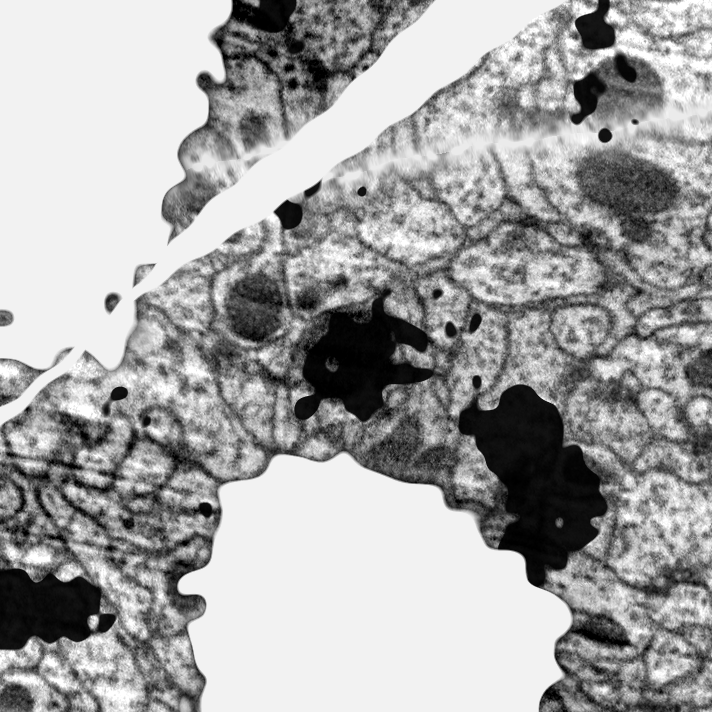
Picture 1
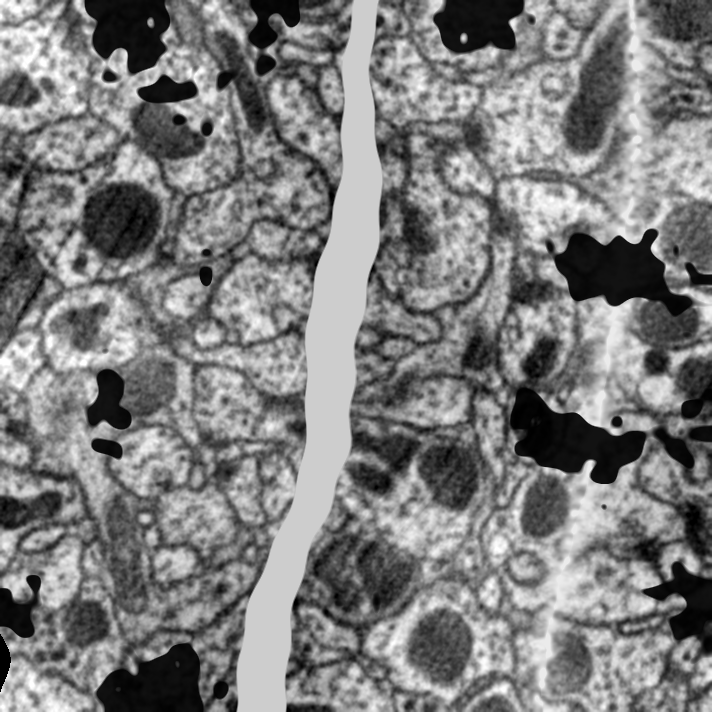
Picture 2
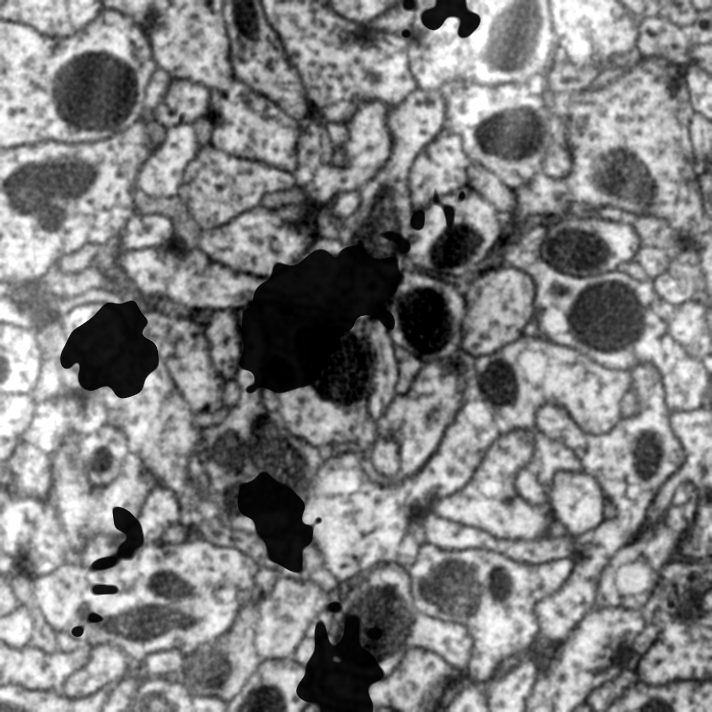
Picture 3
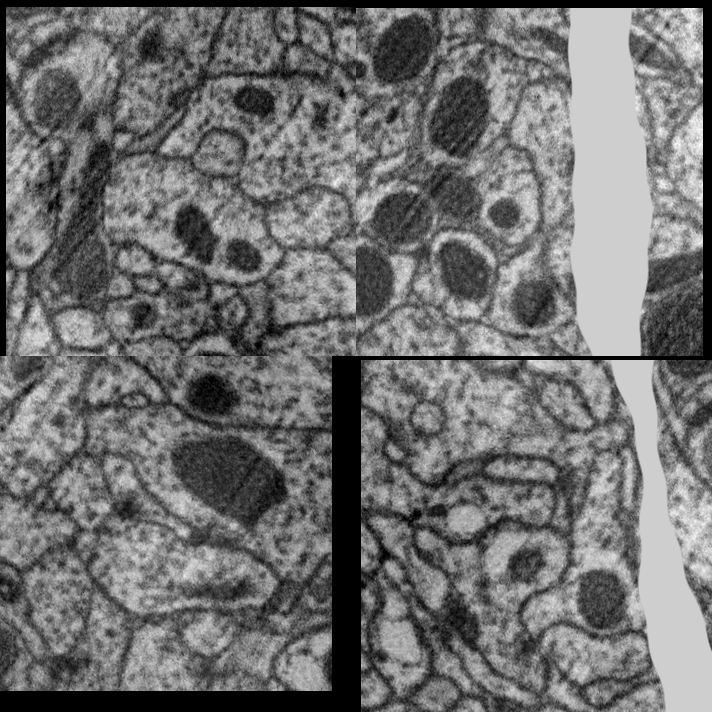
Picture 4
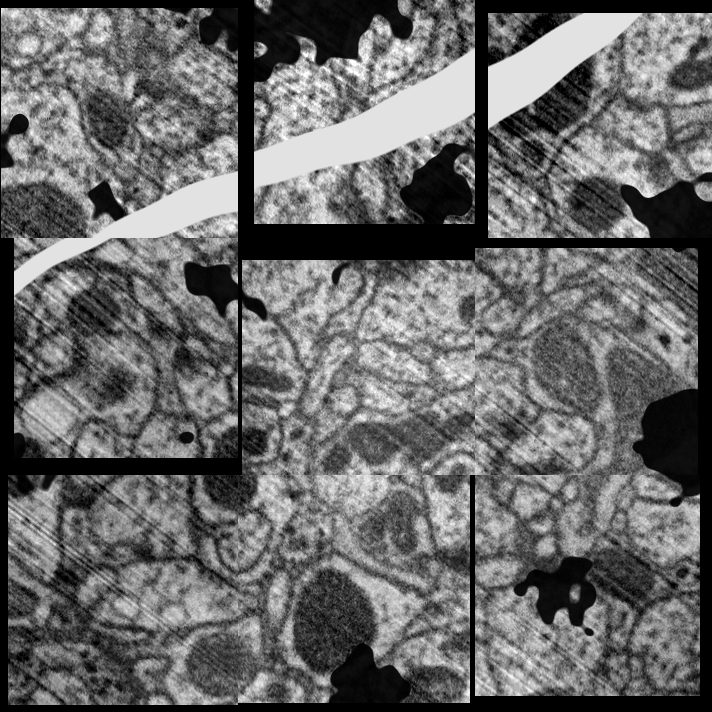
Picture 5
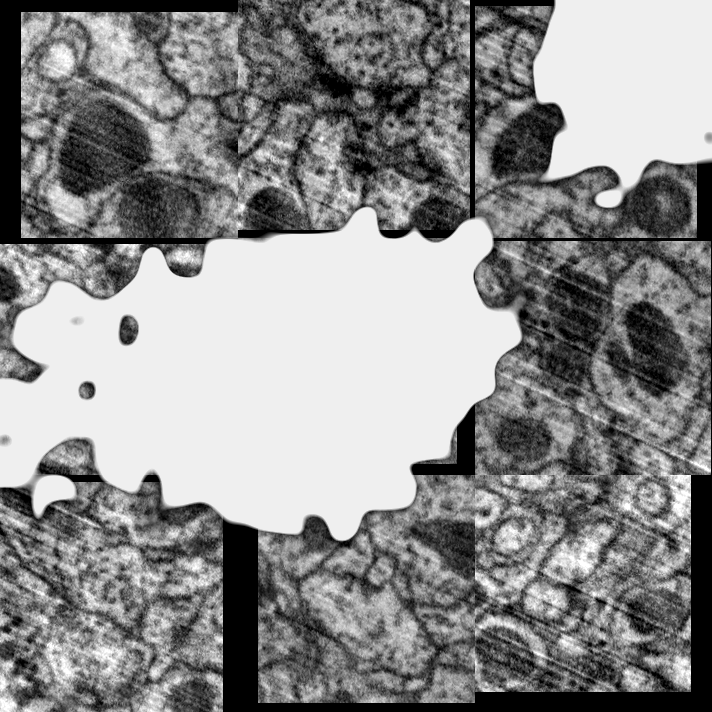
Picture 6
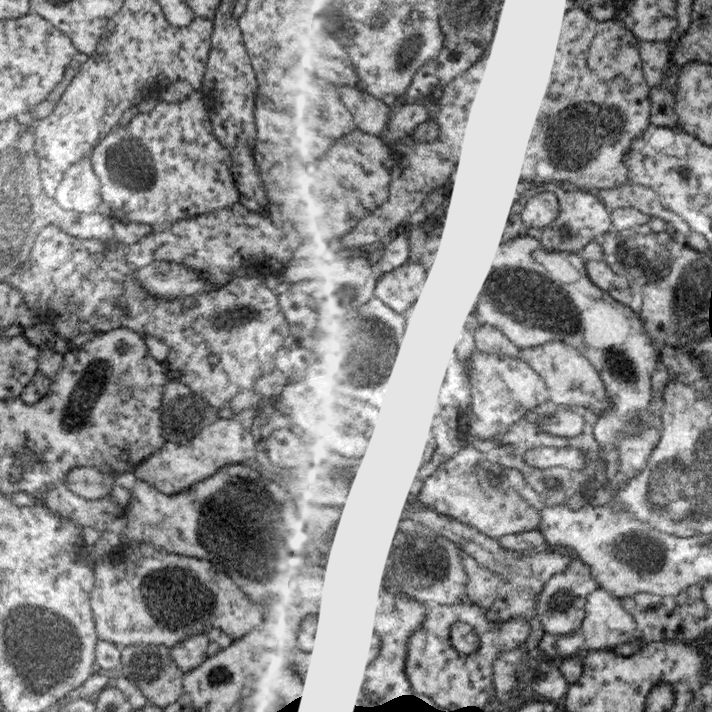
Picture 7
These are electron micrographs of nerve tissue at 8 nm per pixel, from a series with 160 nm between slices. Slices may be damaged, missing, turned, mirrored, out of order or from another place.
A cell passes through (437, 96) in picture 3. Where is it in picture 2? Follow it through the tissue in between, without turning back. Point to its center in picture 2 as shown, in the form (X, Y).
(471, 350)

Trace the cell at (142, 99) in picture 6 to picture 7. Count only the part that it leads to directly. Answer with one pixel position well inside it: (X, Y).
(176, 467)

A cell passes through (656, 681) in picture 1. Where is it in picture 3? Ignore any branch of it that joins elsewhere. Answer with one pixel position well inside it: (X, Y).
(15, 630)

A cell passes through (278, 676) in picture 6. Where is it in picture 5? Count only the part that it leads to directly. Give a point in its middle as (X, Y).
(502, 317)

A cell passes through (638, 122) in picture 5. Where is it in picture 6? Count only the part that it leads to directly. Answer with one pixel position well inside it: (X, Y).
(354, 559)

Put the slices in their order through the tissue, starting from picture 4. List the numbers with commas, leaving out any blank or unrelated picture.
4, 1, 3, 2, 5, 7, 6

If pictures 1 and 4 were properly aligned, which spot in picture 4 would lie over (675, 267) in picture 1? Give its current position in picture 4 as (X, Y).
(303, 568)

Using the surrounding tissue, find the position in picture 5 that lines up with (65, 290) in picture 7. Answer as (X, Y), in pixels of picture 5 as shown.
(498, 414)

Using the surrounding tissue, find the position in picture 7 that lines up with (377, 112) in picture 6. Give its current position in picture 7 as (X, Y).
(194, 40)

